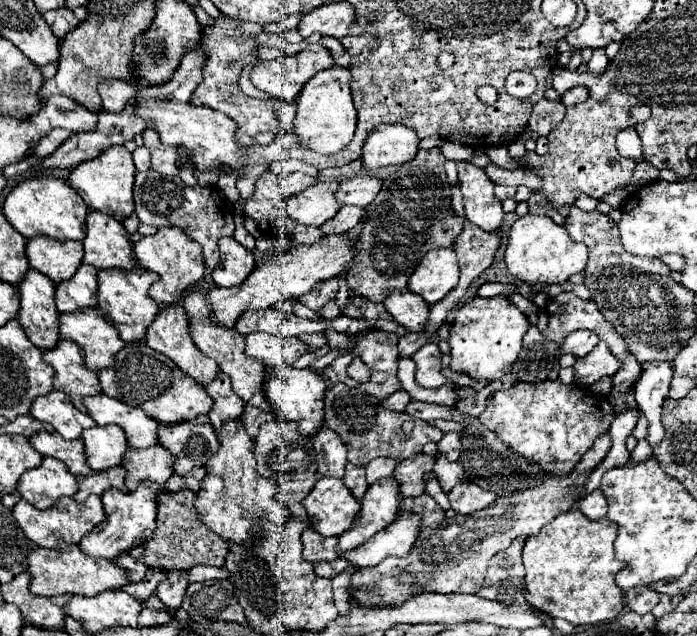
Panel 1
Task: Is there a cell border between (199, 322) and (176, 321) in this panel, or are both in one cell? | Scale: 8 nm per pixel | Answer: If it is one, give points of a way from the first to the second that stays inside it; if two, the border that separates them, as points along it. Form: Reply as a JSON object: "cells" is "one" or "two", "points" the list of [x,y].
{"cells":"two","points":[[182,303],[186,308],[190,335],[195,346],[202,353],[214,359],[220,371]]}

